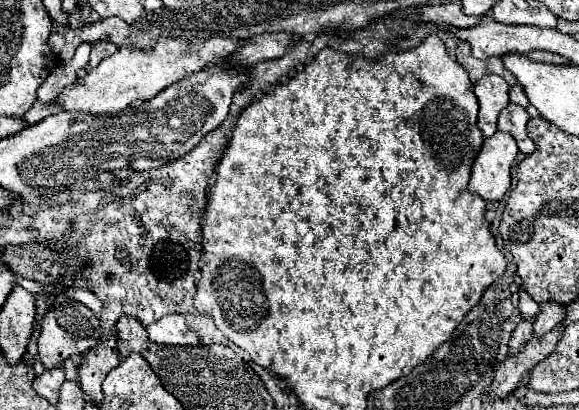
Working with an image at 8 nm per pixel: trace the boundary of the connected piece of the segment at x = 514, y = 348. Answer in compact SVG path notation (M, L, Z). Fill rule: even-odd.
M534 317L520 321L520 325L516 327L516 331L512 333L512 339L510 339L510 343L508 343L508 345L510 345L510 353L518 353L518 351L526 345L526 341L530 341L534 321L536 321Z

